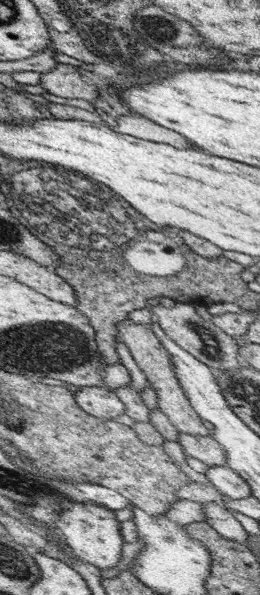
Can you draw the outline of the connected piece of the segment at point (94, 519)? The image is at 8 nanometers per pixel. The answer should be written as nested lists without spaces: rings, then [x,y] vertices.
[[[64,502],[65,508],[56,514],[55,526],[60,529],[71,551],[85,563],[94,564],[101,570],[114,568],[123,557],[124,540],[118,528],[119,521],[109,509],[92,502]]]

